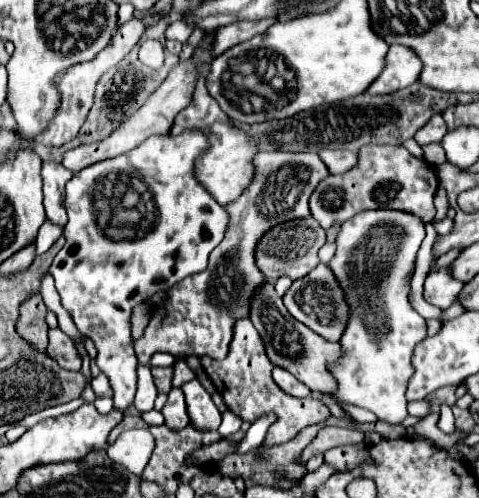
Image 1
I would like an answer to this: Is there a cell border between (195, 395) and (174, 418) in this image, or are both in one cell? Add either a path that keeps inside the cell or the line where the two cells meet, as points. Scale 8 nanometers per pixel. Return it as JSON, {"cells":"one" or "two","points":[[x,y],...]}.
{"cells":"two","points":[[182,387],[182,391],[185,395],[186,400],[187,412],[190,416],[191,422]]}

